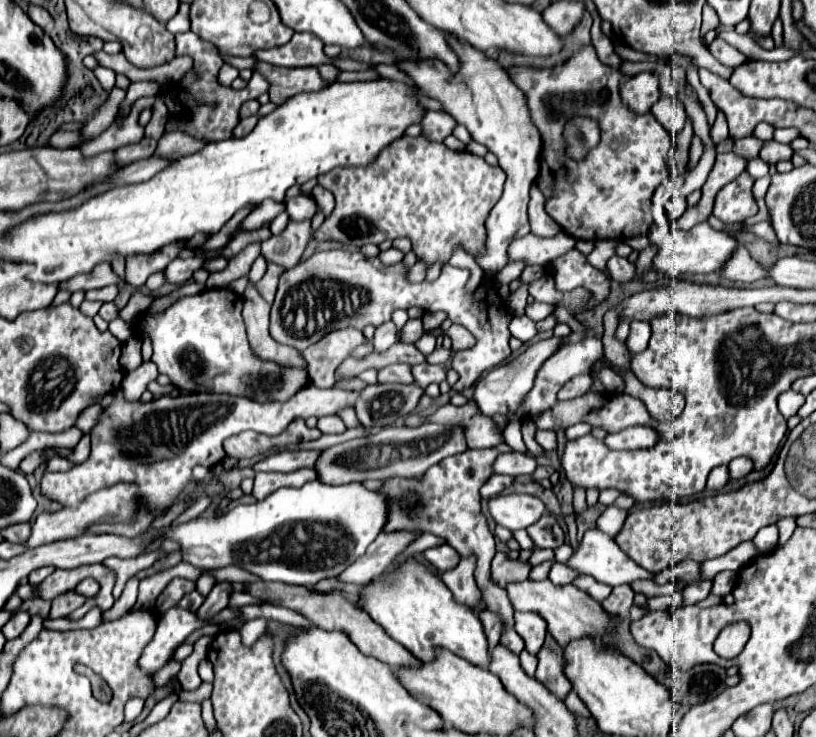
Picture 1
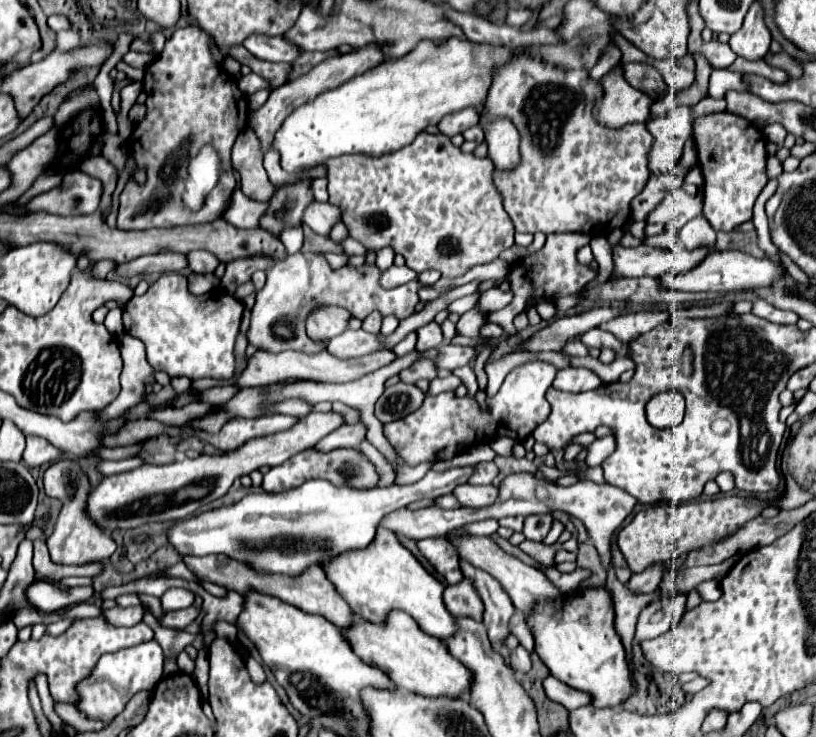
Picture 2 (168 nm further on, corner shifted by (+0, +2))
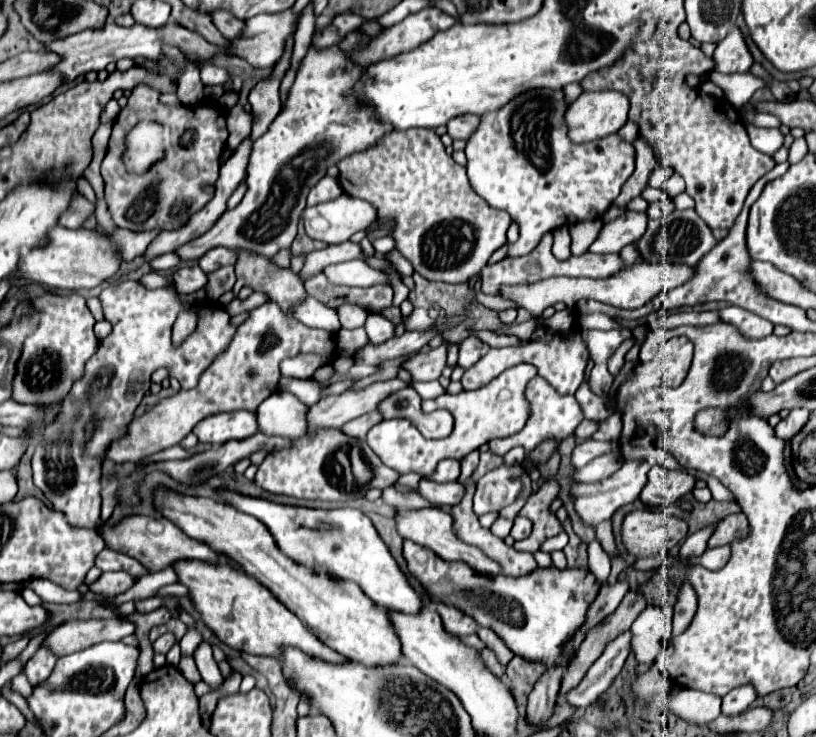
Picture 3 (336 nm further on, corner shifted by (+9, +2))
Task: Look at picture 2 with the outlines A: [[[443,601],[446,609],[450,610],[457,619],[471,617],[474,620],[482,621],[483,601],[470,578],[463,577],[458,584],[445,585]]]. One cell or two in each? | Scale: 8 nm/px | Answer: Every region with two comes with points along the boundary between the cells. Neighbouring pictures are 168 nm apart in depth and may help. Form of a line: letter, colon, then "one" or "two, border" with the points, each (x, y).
A: one

